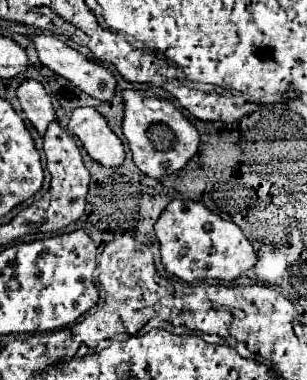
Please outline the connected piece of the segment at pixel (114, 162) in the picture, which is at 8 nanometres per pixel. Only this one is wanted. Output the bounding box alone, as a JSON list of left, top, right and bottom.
[69,108,125,168]

